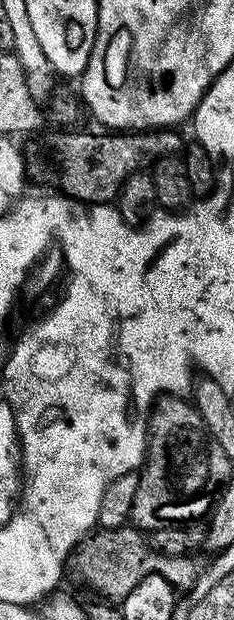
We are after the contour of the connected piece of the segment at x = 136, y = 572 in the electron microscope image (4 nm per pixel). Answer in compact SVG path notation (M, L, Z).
M127 524L111 530L95 529L86 535L74 548L73 554L68 559L69 569L74 569L74 574L90 590L95 590L99 599L111 604L121 604L149 574L164 576L174 586L175 591L185 592L194 585L200 573L200 566L194 563L190 556L176 556L169 558L158 553L148 541L143 531Z

